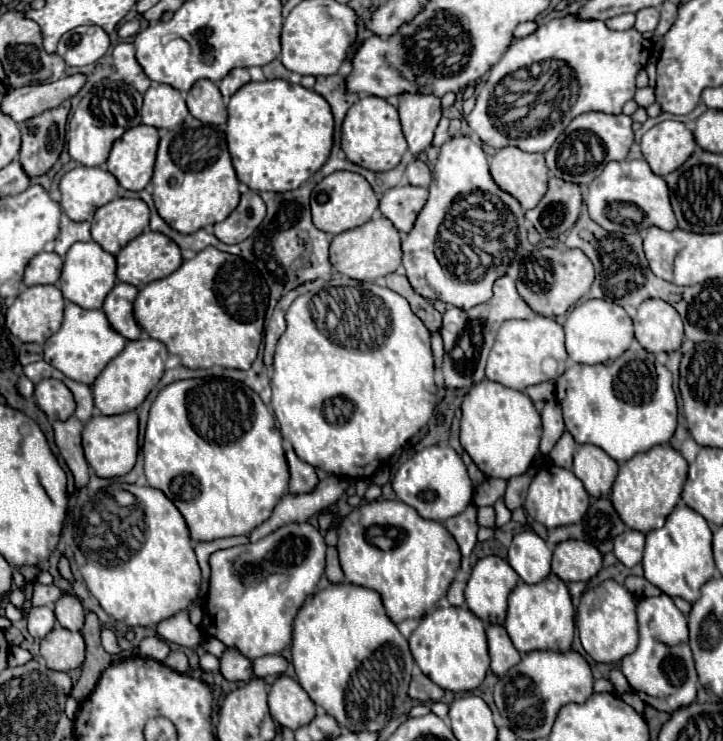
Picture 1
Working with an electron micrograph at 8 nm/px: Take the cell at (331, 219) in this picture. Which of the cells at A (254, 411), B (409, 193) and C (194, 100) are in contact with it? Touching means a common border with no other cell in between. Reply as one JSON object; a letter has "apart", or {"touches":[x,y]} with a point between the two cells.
{"A":"apart","B":{"touches":[378,203]},"C":"apart"}

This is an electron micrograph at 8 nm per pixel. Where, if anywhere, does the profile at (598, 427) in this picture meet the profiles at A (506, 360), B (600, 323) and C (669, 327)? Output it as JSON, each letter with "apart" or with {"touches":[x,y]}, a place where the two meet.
{"A":{"touches":[562,373]},"B":{"touches":[616,357]},"C":{"touches":[647,350]}}

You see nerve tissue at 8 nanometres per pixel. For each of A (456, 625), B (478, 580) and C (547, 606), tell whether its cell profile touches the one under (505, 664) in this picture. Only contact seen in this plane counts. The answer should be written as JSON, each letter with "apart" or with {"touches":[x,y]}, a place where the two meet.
{"A":{"touches":[487,647]},"B":{"touches":[494,624]},"C":{"touches":[511,640]}}

